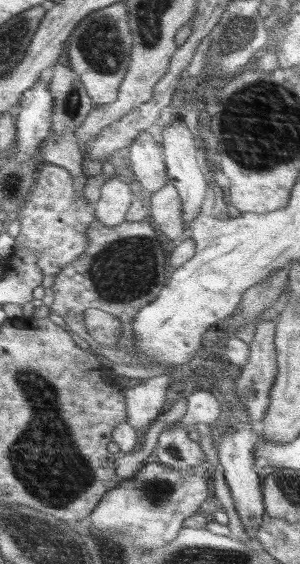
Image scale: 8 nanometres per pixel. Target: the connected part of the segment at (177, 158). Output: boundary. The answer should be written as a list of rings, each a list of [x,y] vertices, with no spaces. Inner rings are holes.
[[[183,115],[173,119],[171,123],[162,130],[162,156],[166,166],[166,176],[170,180],[170,185],[176,187],[180,198],[182,199],[182,218],[185,222],[184,228],[190,226],[191,220],[201,212],[202,202],[206,196],[208,188],[207,180],[201,170],[201,155],[193,139],[193,134],[185,125]]]

